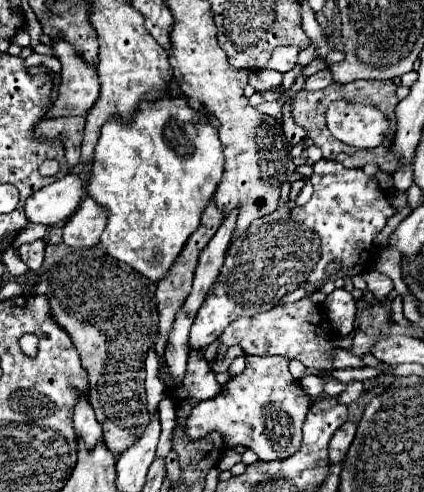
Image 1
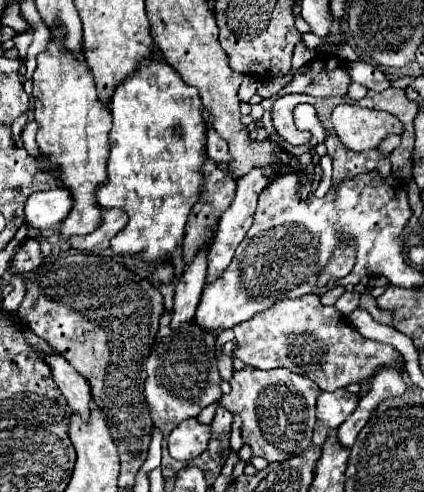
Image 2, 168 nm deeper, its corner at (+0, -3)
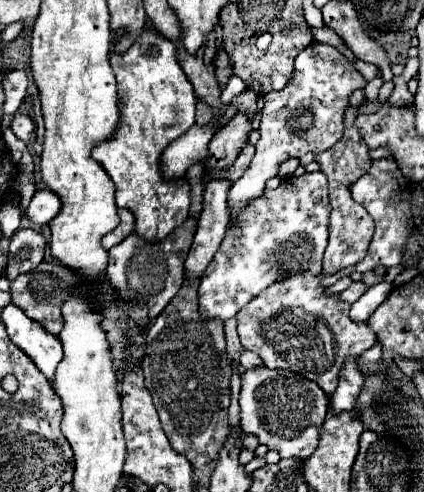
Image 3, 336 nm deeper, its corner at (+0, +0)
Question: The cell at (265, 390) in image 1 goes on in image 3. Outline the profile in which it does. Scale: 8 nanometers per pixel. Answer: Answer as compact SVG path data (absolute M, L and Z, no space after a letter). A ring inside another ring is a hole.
M266 366L246 370L242 376L240 408L242 430L258 436L260 444L278 450L282 458L306 460L318 446L318 432L328 410L326 392L312 380L290 370L270 370Z

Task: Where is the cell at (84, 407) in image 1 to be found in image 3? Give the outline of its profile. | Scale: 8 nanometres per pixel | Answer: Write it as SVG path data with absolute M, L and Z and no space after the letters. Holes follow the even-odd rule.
M11 303L2 310L2 322L8 328L10 340L32 358L48 380L52 380L56 364L62 360L62 344L58 336L50 336L38 322L30 320Z

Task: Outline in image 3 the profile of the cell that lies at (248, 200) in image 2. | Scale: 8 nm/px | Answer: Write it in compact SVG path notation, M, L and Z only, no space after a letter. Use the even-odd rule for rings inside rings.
M312 42L296 56L296 70L288 86L280 92L270 92L264 96L264 108L260 112L260 140L256 144L256 154L246 168L246 172L232 184L228 194L228 206L232 218L240 210L262 196L266 180L278 176L278 168L288 158L302 158L306 152L322 152L334 146L342 138L344 130L344 112L350 106L350 94L362 90L366 80L362 74L346 60L346 56L330 44ZM310 110L314 114L314 124L308 130L296 132L290 128L290 120Z

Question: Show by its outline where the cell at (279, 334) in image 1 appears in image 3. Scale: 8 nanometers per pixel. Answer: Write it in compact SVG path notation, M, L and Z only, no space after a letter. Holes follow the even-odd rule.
M310 272L292 274L290 278L284 278L282 282L274 282L272 286L262 290L258 298L252 298L248 306L238 312L236 318L238 318L240 342L246 350L256 352L268 368L284 368L302 374L308 380L314 380L326 394L332 394L336 390L338 372L342 370L344 360L348 356L358 358L364 350L368 350L374 344L374 332L370 330L370 326L366 326L364 322L362 324L352 322L348 310L350 310L348 302L342 302L334 294L326 294L318 276Z

